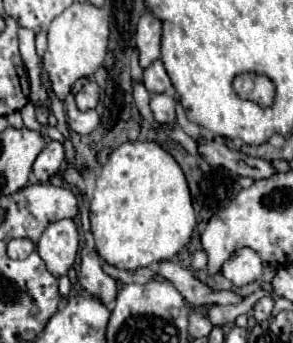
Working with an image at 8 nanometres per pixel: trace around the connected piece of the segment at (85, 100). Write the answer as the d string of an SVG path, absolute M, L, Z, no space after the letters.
M89 80L77 94L75 94L75 104L81 112L95 108L99 102L99 86L95 80Z

